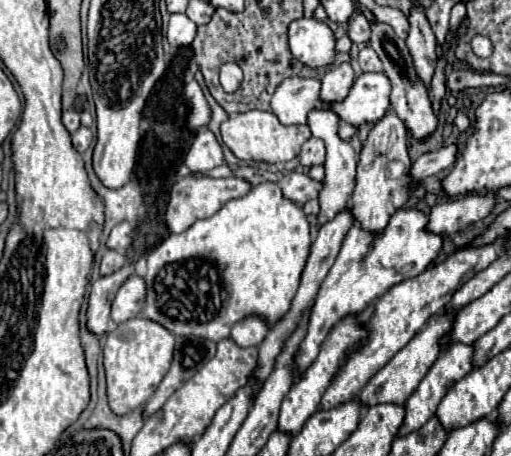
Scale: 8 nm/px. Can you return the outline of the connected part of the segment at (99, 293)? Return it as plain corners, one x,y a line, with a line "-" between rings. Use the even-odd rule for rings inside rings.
127,263
121,267
121,271
115,271
113,275
99,277
89,295
89,309
87,309
87,327
95,335
103,335
109,329
109,317
111,317
111,303
119,291
119,287
131,277
135,271
135,263

